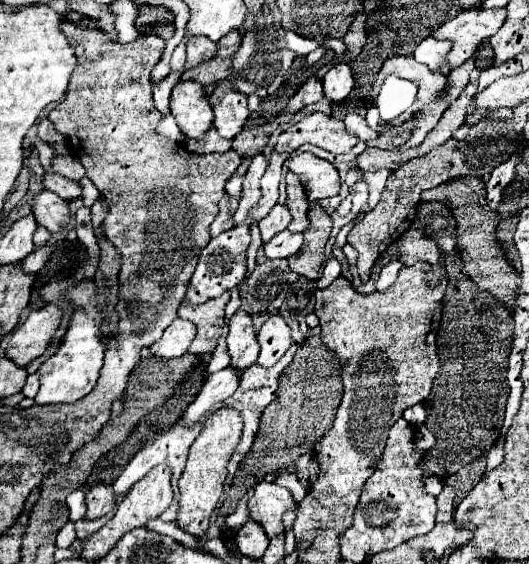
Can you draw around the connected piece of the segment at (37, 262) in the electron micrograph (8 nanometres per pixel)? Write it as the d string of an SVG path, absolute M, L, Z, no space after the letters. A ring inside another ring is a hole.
M56 245L36 248L29 256L21 261L22 268L26 273L39 272L49 261L51 255L57 250Z

